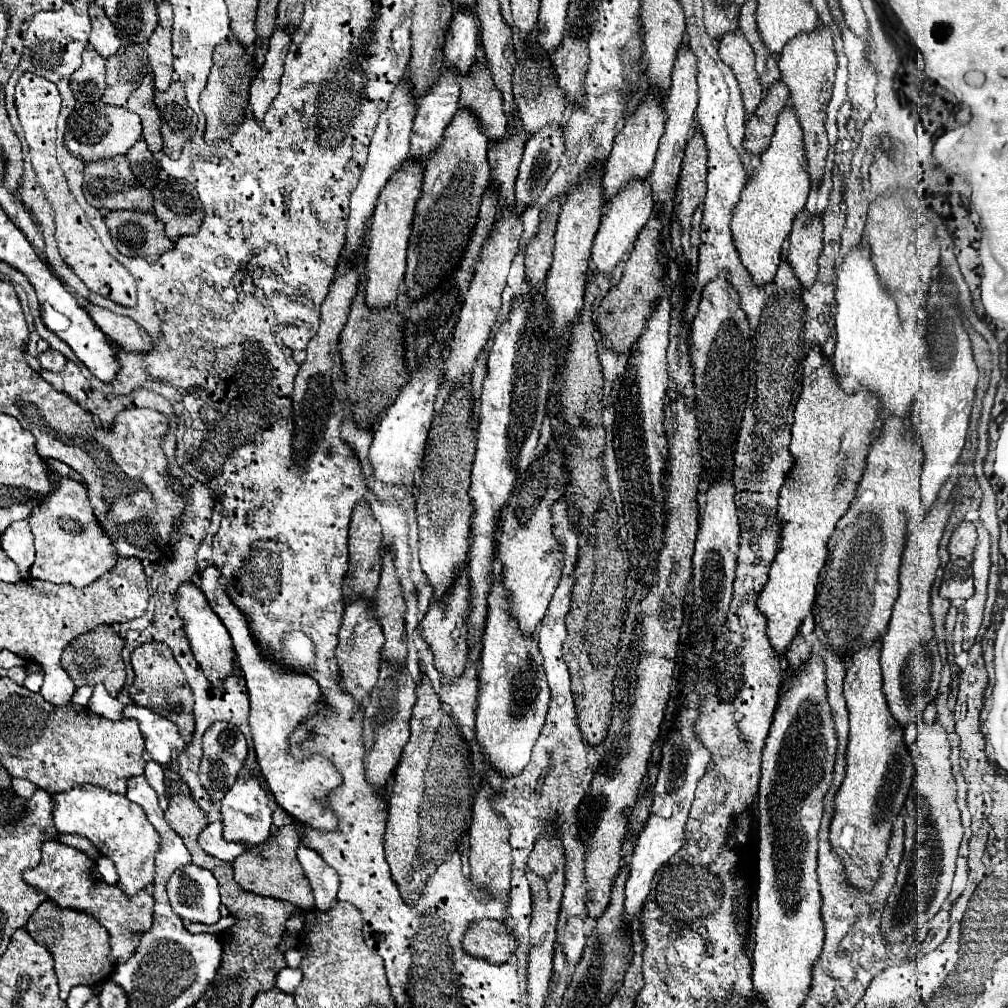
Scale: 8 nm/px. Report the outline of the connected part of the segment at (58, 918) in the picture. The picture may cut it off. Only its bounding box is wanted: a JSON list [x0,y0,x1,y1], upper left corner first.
[27,901,115,1001]

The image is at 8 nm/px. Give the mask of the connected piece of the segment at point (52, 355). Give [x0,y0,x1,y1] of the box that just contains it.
[37,349,67,371]

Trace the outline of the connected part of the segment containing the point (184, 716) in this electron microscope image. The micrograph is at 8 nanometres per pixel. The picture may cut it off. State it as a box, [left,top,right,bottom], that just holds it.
[129,643,195,743]

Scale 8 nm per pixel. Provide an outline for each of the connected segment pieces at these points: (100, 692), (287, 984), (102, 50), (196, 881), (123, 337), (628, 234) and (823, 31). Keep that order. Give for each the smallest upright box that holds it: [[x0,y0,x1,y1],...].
[[89,685,125,721],[277,967,303,993],[89,3,121,59],[167,865,219,925],[87,303,153,353],[591,179,653,273],[779,25,837,183]]

